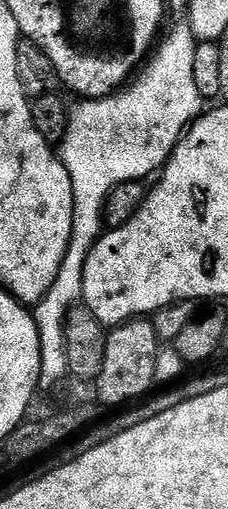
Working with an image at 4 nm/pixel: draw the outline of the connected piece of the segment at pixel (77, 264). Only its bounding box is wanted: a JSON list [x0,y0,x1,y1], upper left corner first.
[32,23,204,386]

